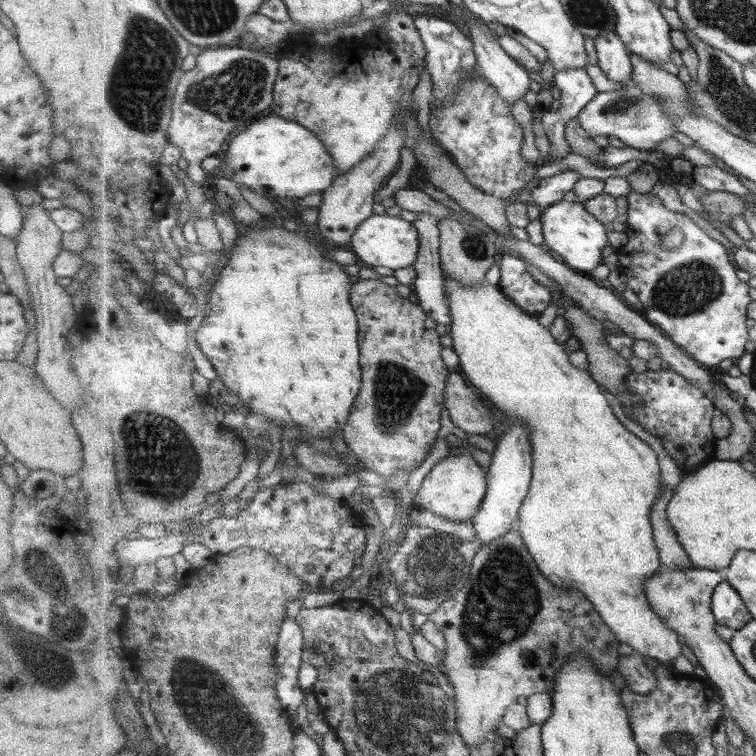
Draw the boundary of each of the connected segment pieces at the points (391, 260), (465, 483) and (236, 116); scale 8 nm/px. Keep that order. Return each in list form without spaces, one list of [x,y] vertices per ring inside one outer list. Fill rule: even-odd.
[[[372,214],[352,236],[352,252],[362,266],[386,266],[396,271],[414,264],[420,253],[417,227],[398,216]]]
[[[458,452],[455,456],[448,455],[437,463],[423,479],[417,494],[417,502],[435,514],[443,515],[454,521],[471,521],[482,508],[487,496],[488,472],[479,466],[479,462],[468,453]]]
[[[239,43],[219,50],[205,50],[203,54],[199,54],[199,68],[195,66],[191,72],[186,72],[179,84],[179,94],[175,96],[174,117],[170,126],[170,143],[181,148],[183,158],[189,162],[187,171],[191,182],[201,184],[208,174],[202,167],[202,162],[208,156],[223,154],[234,134],[241,133],[255,121],[259,121],[261,112],[271,108],[278,74],[279,62],[274,54],[266,54]]]

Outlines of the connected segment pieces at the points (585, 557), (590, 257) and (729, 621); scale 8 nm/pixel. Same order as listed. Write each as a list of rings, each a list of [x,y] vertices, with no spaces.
[[[455,279],[445,280],[446,294],[448,297],[448,305],[451,311],[452,323],[448,326],[448,333],[452,339],[452,348],[458,355],[458,370],[464,377],[471,382],[471,386],[476,386],[482,394],[482,398],[486,398],[495,410],[501,410],[507,418],[508,422],[504,422],[505,432],[509,433],[515,425],[523,425],[531,431],[531,445],[533,445],[533,485],[530,487],[530,494],[522,504],[520,510],[520,519],[517,521],[517,530],[522,534],[526,547],[530,550],[531,557],[535,559],[537,567],[541,570],[551,582],[554,582],[559,588],[571,589],[573,591],[581,591],[587,595],[587,598],[594,604],[594,607],[602,615],[603,620],[612,628],[613,632],[618,636],[620,642],[630,645],[645,657],[654,658],[658,664],[671,666],[672,662],[681,656],[682,641],[674,630],[670,629],[662,618],[652,609],[647,595],[644,593],[644,582],[650,579],[653,574],[661,572],[665,567],[661,563],[660,552],[656,546],[654,537],[654,526],[651,520],[651,510],[653,504],[657,502],[659,494],[661,494],[661,468],[659,468],[659,458],[657,452],[650,448],[637,438],[633,432],[629,432],[619,418],[615,416],[607,396],[601,392],[598,382],[591,376],[590,371],[575,368],[570,359],[568,347],[570,345],[562,345],[551,336],[549,329],[539,320],[537,316],[530,315],[524,311],[513,299],[509,298],[499,286],[492,285],[489,282],[481,283],[475,286],[463,286]]]
[[[563,199],[561,202],[557,202],[543,210],[539,219],[541,224],[543,224],[545,243],[559,254],[573,270],[581,274],[589,274],[598,266],[601,266],[603,250],[609,246],[609,240],[607,240],[608,228],[586,209],[583,202],[571,202]]]
[[[726,578],[715,589],[712,609],[718,624],[735,630],[743,628],[754,619],[742,595]]]

